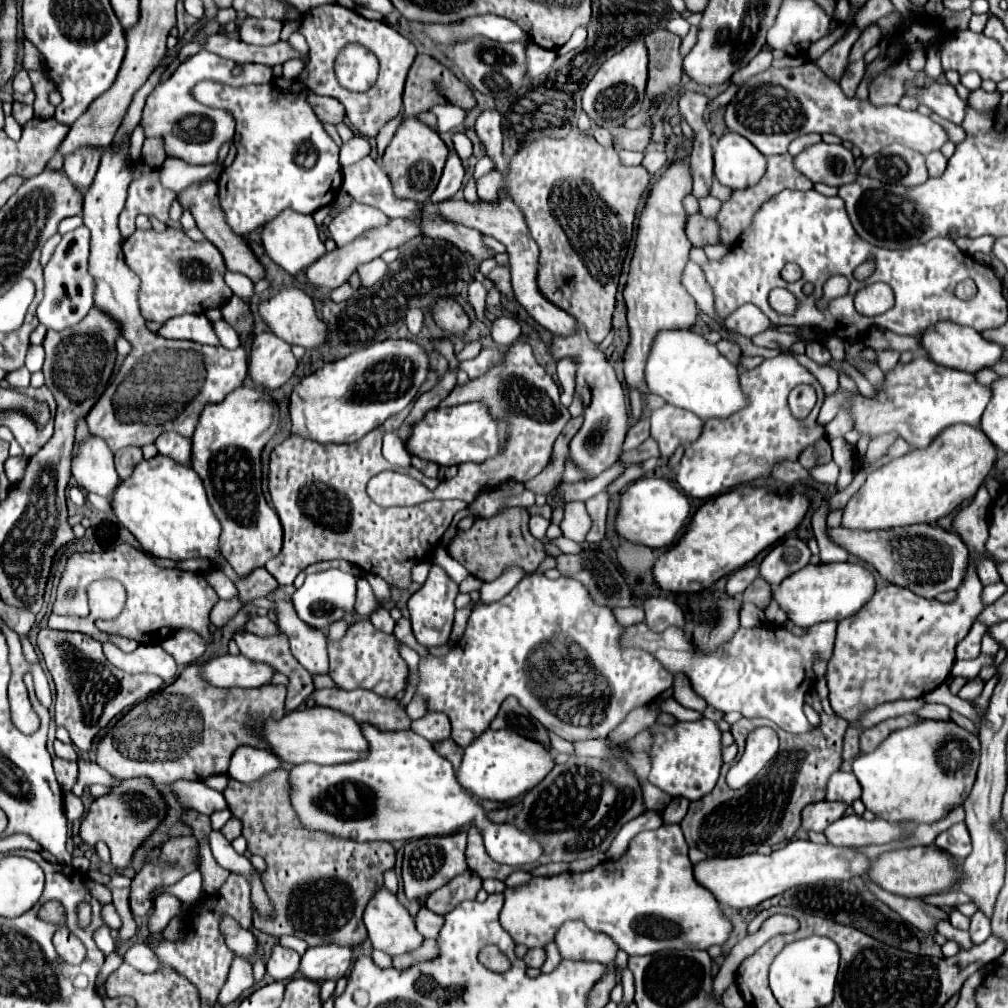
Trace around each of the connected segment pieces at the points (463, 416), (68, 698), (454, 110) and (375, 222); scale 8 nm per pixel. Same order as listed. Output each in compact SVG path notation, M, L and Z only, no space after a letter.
M469 402L453 408L429 410L417 424L411 426L411 434L403 444L411 456L439 466L457 466L461 462L483 462L493 458L501 448L497 432L497 422L491 418L489 410L479 402Z
M41 628L37 634L37 648L41 650L47 669L55 682L55 720L57 726L65 726L71 734L71 742L89 750L93 738L105 728L117 714L133 708L151 694L163 688L163 680L153 674L127 674L115 668L103 654L101 642L83 632Z
M439 104L439 106L429 108L429 112L433 112L437 118L437 132L439 134L455 130L457 126L461 126L465 122L465 116L467 116L465 110L453 106L453 104Z
M353 202L345 212L333 218L329 224L329 234L337 242L337 246L343 246L363 234L365 230L373 226L383 226L387 222L387 216L381 210L375 210L373 206L365 206L359 202Z

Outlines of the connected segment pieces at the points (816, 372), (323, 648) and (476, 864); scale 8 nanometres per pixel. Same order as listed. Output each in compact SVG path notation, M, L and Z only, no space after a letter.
M789 350L789 354L795 356L807 370L811 370L813 376L819 378L821 386L825 388L825 394L833 394L833 392L839 388L839 380L837 380L839 374L837 374L833 368L829 368L829 366L817 366L817 362L809 360L805 354L795 354L795 352L791 352L791 350Z
M279 600L275 604L277 604L277 616L279 616L277 626L289 636L293 656L313 676L315 674L327 674L329 672L327 634L301 622L297 618L291 602Z
M469 826L469 842L467 842L465 856L467 856L469 870L473 870L475 874L479 874L481 878L505 880L513 872L511 866L501 866L499 862L493 862L489 858L489 854L485 852L485 846L483 846L481 832L475 826Z

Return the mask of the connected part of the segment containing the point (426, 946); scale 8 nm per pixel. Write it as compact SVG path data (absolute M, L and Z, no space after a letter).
M425 940L423 946L413 952L413 956L415 956L415 962L413 964L419 964L421 960L425 962L425 960L437 958L437 942L435 940Z

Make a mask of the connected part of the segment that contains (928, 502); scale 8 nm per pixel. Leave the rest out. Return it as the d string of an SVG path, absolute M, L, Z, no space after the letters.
M949 426L949 430L943 430L927 448L911 450L909 454L895 458L881 466L879 470L871 472L867 476L867 482L859 488L859 492L847 502L843 510L843 522L841 526L851 530L881 530L881 528L895 528L895 526L909 526L909 524L933 524L939 518L951 514L955 508L961 506L963 500L973 498L981 482L987 478L989 470L997 462L999 454L993 442L985 438L985 432L975 426Z

